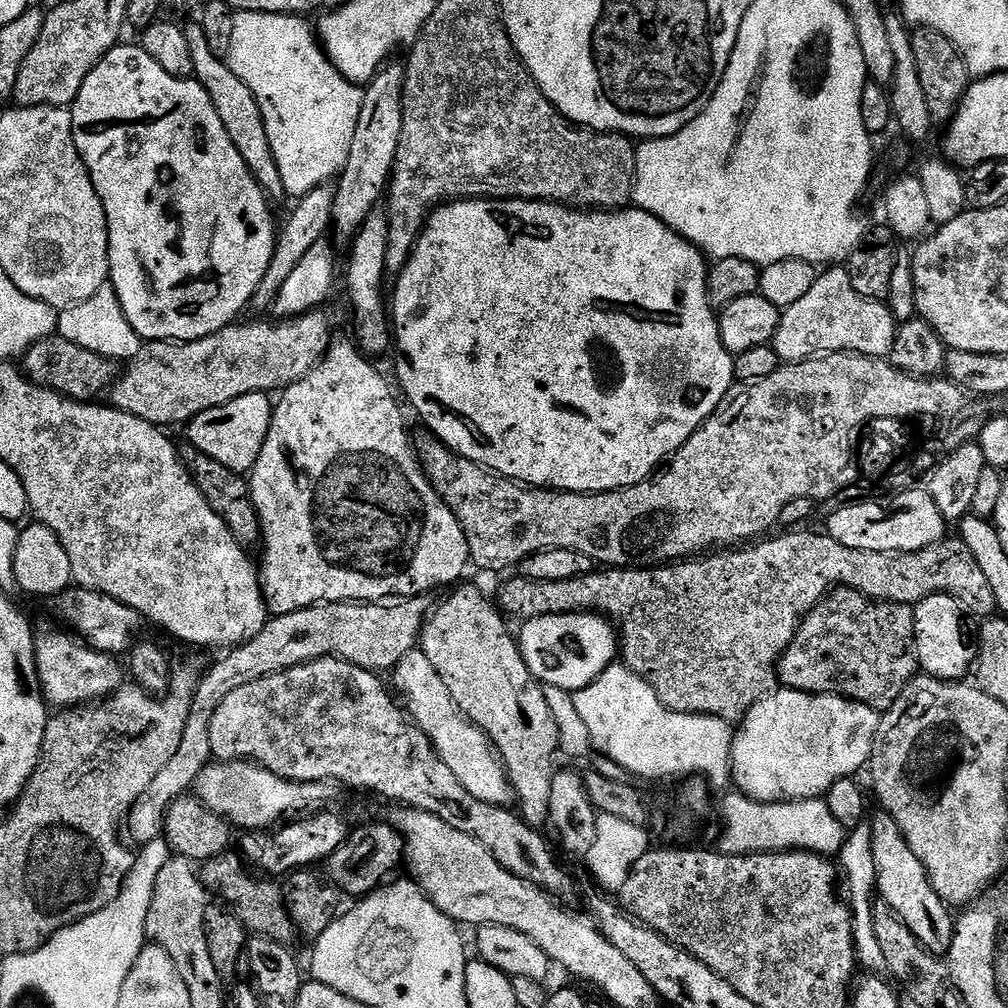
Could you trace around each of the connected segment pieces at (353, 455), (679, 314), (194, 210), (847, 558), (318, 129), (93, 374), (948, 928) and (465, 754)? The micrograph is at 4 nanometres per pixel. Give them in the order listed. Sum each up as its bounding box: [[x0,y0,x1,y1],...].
[[250,339,470,616],[390,198,736,494],[70,42,278,341],[502,530,996,722],[226,12,364,198],[22,334,118,401],[871,811,954,957],[393,648,514,805]]

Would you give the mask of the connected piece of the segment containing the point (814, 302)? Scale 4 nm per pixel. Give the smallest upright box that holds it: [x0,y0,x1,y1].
[771,266,897,362]

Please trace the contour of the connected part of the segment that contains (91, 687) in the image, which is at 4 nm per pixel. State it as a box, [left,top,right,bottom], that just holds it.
[35,631,126,710]

